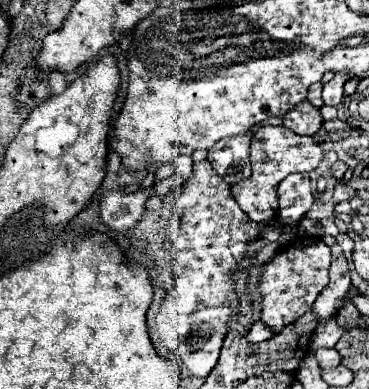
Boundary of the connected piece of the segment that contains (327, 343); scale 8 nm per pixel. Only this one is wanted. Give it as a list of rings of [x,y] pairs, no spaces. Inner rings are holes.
[[[336,316],[330,320],[330,322],[324,322],[324,324],[318,324],[316,326],[316,332],[312,336],[312,350],[318,350],[318,348],[332,348],[344,334],[346,330],[342,326],[338,326],[336,322]]]

